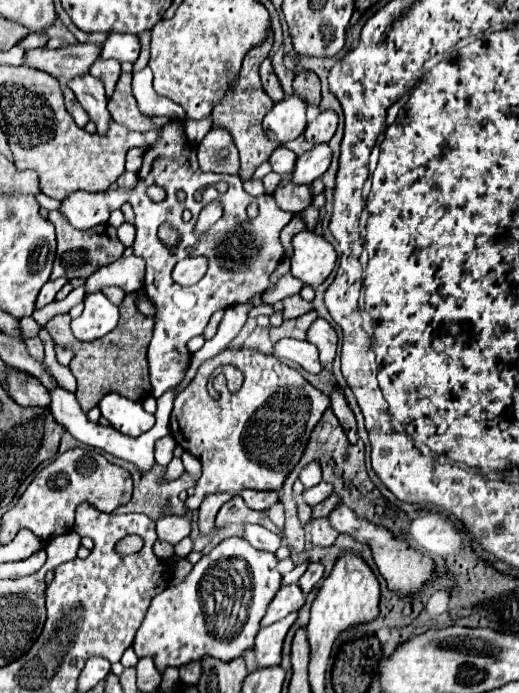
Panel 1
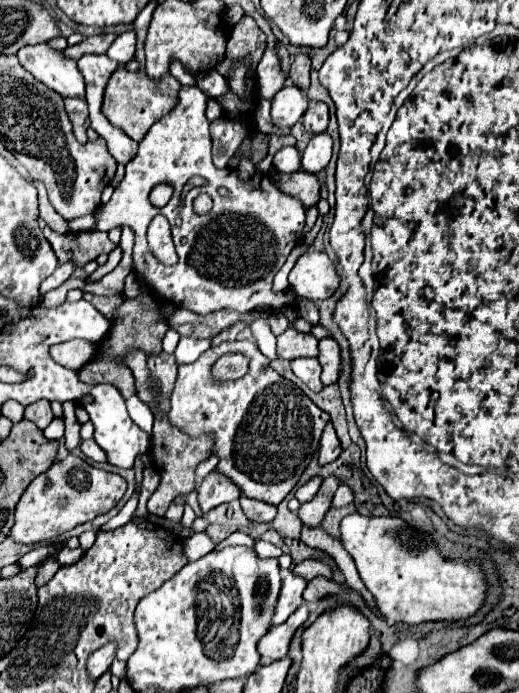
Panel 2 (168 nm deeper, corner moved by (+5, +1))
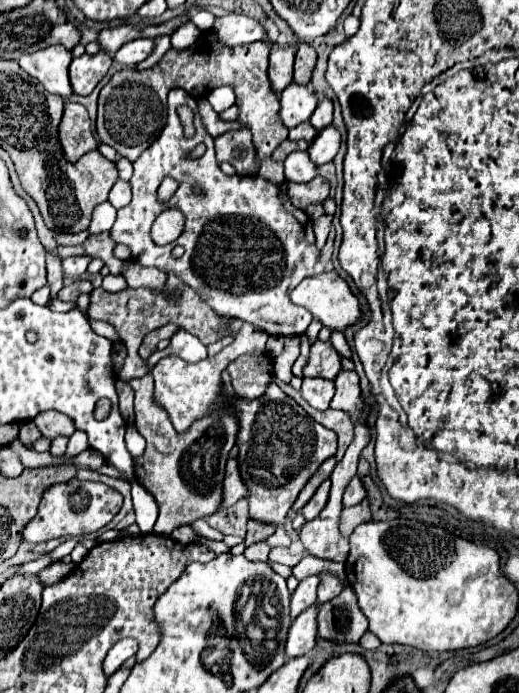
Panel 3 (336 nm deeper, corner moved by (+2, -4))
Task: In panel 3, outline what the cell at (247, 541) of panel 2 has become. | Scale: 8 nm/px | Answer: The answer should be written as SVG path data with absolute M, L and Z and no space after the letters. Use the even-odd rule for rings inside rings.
M258 542L247 547L244 555L248 560L266 562L270 553L271 547L266 542Z

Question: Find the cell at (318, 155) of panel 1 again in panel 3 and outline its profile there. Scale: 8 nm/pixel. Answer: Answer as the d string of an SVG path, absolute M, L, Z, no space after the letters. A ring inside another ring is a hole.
M326 127L322 129L316 139L310 143L308 147L308 155L310 155L310 161L320 167L324 163L330 163L334 159L334 155L338 153L338 147L340 147L340 133L336 131L336 127Z

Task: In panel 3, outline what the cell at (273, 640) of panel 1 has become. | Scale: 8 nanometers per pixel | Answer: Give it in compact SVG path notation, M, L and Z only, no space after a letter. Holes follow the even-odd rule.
M310 607L300 613L292 623L286 639L286 657L300 657L314 649L316 643L316 607Z

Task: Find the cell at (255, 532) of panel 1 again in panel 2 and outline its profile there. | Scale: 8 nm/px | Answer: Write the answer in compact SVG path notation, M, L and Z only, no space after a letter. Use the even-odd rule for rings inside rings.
M255 540L255 552L259 558L279 558L283 554L281 548L277 548L269 542L263 542L263 540Z

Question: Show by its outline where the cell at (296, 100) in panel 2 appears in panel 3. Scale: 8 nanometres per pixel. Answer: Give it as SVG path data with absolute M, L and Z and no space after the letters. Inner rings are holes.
M290 83L282 93L280 93L280 121L286 129L292 129L304 121L310 119L318 105L318 99L314 91L306 85Z

